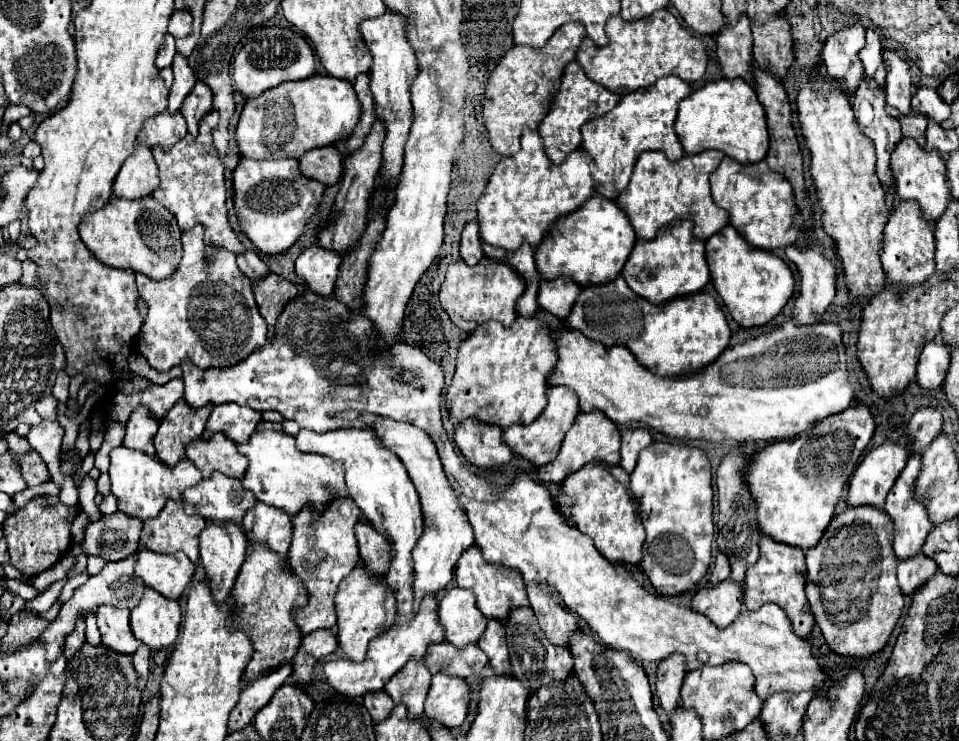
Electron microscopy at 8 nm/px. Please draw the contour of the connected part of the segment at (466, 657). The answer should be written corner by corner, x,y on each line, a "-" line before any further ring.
441,641
427,647
425,663
431,673
445,671
467,679
469,675
477,675
487,665
487,655
473,643
465,649
455,649
455,645
451,645
449,641

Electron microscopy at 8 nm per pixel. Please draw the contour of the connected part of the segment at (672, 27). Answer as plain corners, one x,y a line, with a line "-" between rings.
659,9
637,21
625,21
621,15
613,15
607,21
607,35
609,43
605,47
593,45
593,41
585,37
577,53
577,61
589,79
619,95
649,87
665,75
677,75
693,83
705,73
707,53
703,41
685,29
667,9

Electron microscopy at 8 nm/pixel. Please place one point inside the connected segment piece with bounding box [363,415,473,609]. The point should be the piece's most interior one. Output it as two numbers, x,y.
446,532

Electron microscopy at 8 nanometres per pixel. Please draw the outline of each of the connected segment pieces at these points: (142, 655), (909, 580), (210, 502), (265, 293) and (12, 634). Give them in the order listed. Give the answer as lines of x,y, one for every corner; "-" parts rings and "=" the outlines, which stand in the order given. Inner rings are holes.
142,644
132,657
135,670
137,671
137,673
139,673
140,678
137,683
137,687
139,687
141,691
143,691
149,676
149,661
151,657
151,649
147,647
147,645
=
873,505
851,507
839,513
821,541
807,551
807,599
827,645
839,655
867,657
883,649
901,617
903,593
913,593
915,587
927,583
937,573
937,563
923,553
899,561
897,573
893,533
895,525
883,509
-
857,581
859,591
851,591
=
213,471
209,479
201,479
181,495
183,509
191,515
199,513
211,521
231,519
241,523
243,513
257,503
255,495
241,487
239,479
=
267,273
263,279
251,283
253,285
253,295
257,301
257,307
261,311
261,315
265,317
267,325
269,325
269,339
273,337
273,325
279,317
279,313
283,311
283,305
301,293
301,289
305,289
305,285
297,285
287,281
281,275
275,273
=
21,611
19,617
11,617
1,649
15,649
15,647
19,647
19,643
37,639
37,635
41,635
41,629
47,627
47,623
51,623
51,621
47,621
45,617
41,617
35,611

